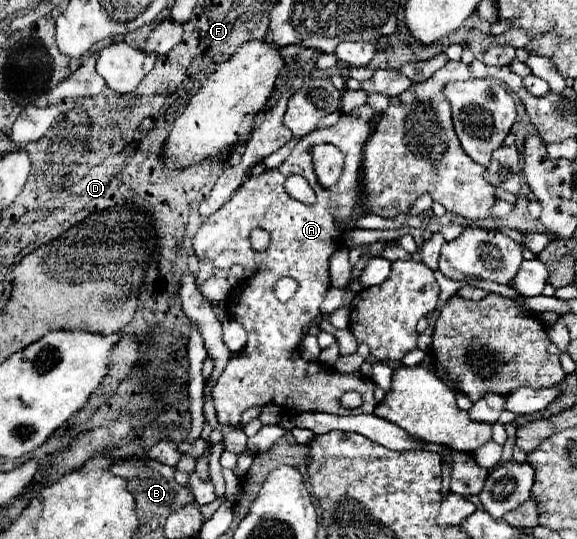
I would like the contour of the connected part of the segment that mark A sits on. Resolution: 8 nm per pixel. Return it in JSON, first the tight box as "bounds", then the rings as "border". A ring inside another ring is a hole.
{"bounds":[192,106,376,426],"border":[[[360,106],[350,114],[342,114],[338,124],[332,128],[306,134],[278,168],[266,170],[260,176],[248,176],[234,196],[218,212],[208,216],[198,228],[192,242],[194,254],[198,258],[210,260],[218,268],[229,269],[233,265],[240,265],[254,270],[252,276],[240,286],[232,288],[228,296],[228,314],[246,328],[248,342],[238,356],[230,358],[226,370],[214,384],[212,396],[220,424],[236,426],[246,408],[264,406],[270,402],[282,406],[285,412],[298,410],[339,416],[374,412],[376,400],[370,378],[326,372],[320,364],[302,360],[296,350],[304,328],[308,328],[310,322],[316,322],[320,316],[320,302],[330,288],[328,260],[334,250],[338,250],[344,236],[342,224],[348,218],[364,212],[360,206],[360,166],[364,144],[372,132],[374,116],[376,112],[370,106]],[[316,144],[334,144],[346,158],[342,178],[330,190],[318,184],[312,168],[312,148]],[[292,174],[300,174],[308,180],[316,192],[316,204],[306,206],[286,194],[284,182]],[[254,228],[264,228],[270,234],[270,246],[262,252],[250,246],[250,232]],[[282,276],[292,276],[300,284],[294,298],[284,304],[274,296],[274,284]],[[354,390],[362,396],[362,406],[354,410],[342,408],[342,394]]]}

